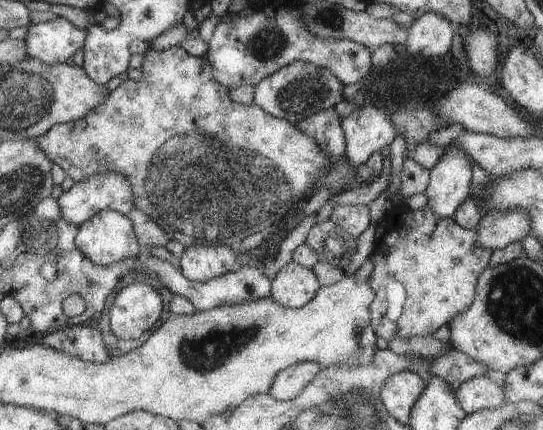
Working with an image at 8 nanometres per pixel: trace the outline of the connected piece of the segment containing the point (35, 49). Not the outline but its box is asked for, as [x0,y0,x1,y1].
[25,17,85,65]

